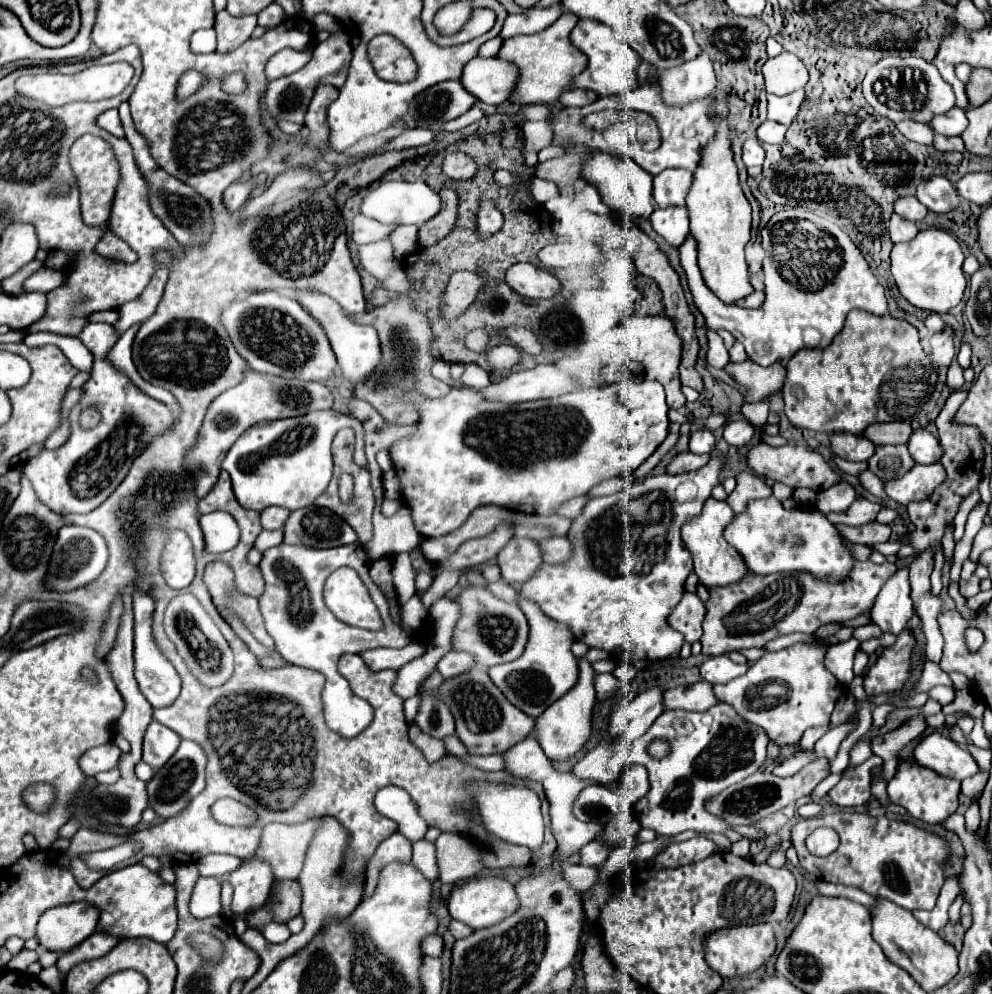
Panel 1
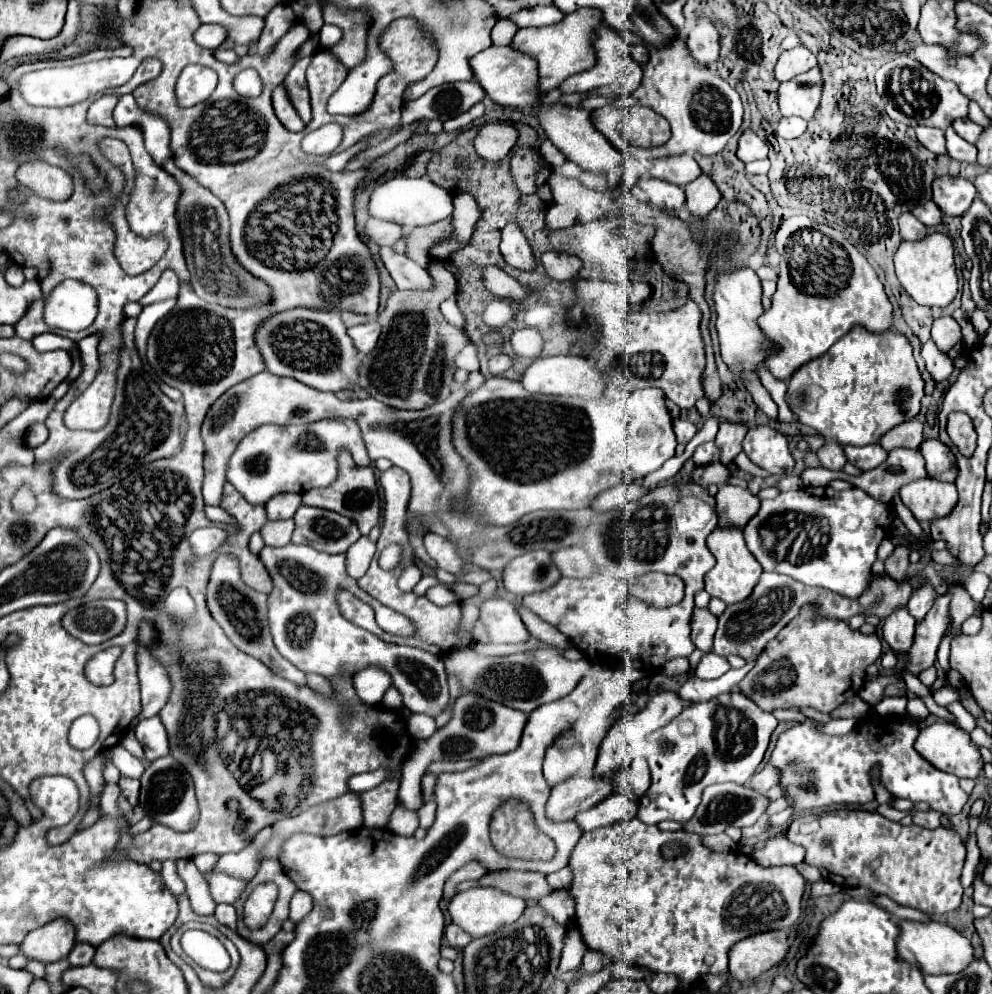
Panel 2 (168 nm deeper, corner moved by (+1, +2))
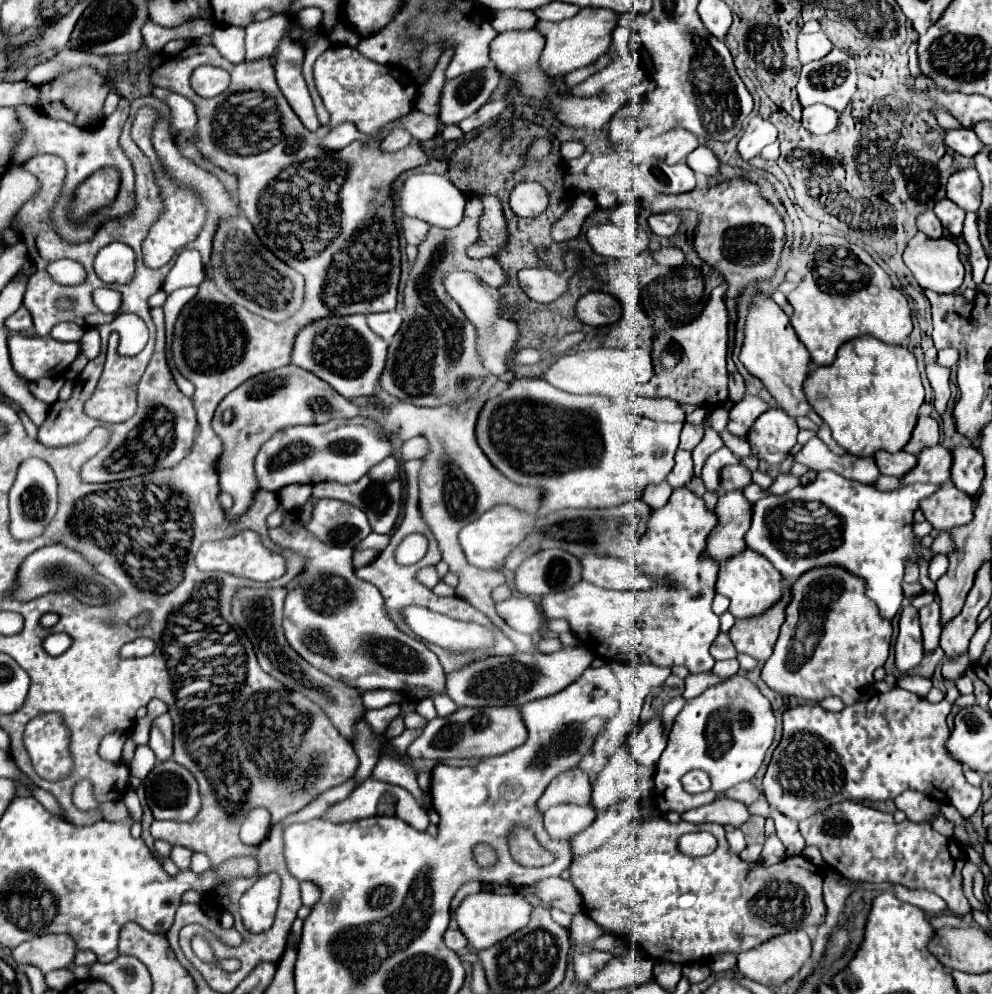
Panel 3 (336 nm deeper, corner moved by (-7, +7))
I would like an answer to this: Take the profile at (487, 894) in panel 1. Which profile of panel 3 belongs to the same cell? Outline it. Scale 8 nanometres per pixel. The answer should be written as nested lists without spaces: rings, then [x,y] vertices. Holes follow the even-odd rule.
[[[478,892],[478,894],[470,894],[462,900],[462,904],[456,910],[456,920],[458,920],[460,930],[468,938],[468,944],[476,950],[484,950],[484,948],[496,944],[500,938],[506,938],[508,934],[526,926],[530,920],[530,912],[532,912],[532,906],[520,892],[514,892],[514,894]]]

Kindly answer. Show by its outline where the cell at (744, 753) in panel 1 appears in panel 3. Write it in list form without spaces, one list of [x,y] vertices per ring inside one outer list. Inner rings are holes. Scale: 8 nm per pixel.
[[[734,674],[726,682],[708,688],[700,696],[688,700],[676,716],[668,734],[668,746],[662,752],[650,800],[656,812],[686,812],[690,808],[710,802],[718,788],[732,788],[738,782],[752,780],[764,762],[766,750],[772,746],[776,718],[770,700],[742,674]],[[690,770],[702,770],[710,776],[712,788],[702,794],[688,794],[680,782]]]

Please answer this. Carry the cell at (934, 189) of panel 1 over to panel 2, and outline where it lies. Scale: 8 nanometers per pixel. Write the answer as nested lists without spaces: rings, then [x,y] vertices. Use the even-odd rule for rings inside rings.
[[[938,177],[932,185],[932,201],[944,211],[944,215],[962,215],[974,197],[976,187],[962,177]]]

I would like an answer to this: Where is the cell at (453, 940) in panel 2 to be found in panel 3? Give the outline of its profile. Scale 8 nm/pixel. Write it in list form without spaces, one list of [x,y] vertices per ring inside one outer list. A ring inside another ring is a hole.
[[[456,928],[456,930],[446,930],[444,942],[446,942],[446,946],[448,946],[450,950],[454,950],[454,952],[458,952],[458,950],[462,950],[462,948],[468,946],[466,936],[464,936],[458,928]]]

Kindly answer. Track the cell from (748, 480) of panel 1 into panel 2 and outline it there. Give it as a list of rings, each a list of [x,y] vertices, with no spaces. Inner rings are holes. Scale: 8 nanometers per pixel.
[[[722,485],[718,489],[718,497],[714,499],[716,499],[716,513],[718,513],[720,529],[728,529],[728,527],[742,529],[748,523],[748,519],[756,515],[760,507],[760,501],[756,495],[736,485]]]

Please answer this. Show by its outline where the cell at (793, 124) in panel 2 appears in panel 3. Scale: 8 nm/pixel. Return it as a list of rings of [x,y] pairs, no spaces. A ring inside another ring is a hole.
[[[814,104],[812,109],[802,111],[802,125],[814,133],[831,132],[837,126],[840,113],[823,104]]]

